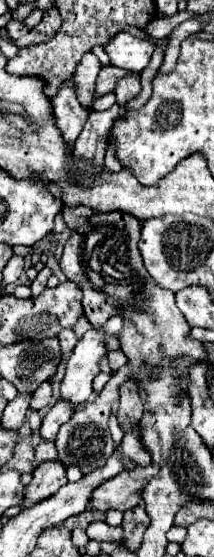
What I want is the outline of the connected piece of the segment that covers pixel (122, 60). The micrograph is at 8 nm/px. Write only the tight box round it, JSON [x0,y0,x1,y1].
[105,33,155,73]

